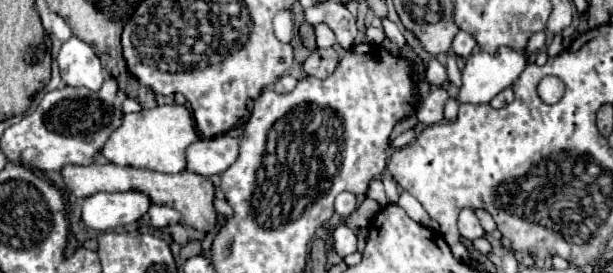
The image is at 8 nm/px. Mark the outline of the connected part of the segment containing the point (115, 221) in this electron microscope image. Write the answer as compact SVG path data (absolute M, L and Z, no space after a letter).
M98 192L84 200L82 220L86 228L108 232L136 222L150 206L150 198L142 192Z

